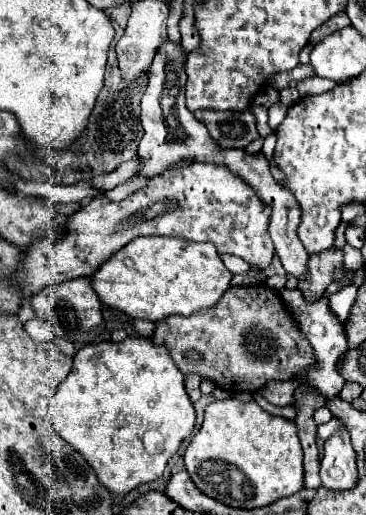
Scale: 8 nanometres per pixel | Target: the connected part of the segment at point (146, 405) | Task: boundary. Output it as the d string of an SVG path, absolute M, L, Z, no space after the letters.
M141 337L79 349L73 357L71 373L61 381L55 397L49 401L49 415L55 431L93 467L99 483L119 497L125 497L143 483L159 479L167 461L179 451L183 439L195 427L195 409L185 391L181 371L171 361L167 349Z

